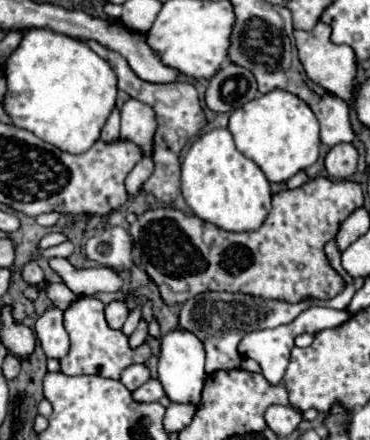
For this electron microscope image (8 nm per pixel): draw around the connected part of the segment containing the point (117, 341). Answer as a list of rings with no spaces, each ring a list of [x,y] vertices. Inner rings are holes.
[[[89,296],[77,298],[63,312],[63,318],[65,318],[65,330],[69,332],[69,338],[71,338],[71,350],[59,362],[61,362],[61,372],[67,376],[97,374],[103,378],[117,380],[129,364],[145,362],[151,356],[147,344],[133,350],[133,348],[129,348],[129,340],[121,330],[111,330],[107,326],[105,314],[103,314],[103,304],[97,298],[89,298]]]

